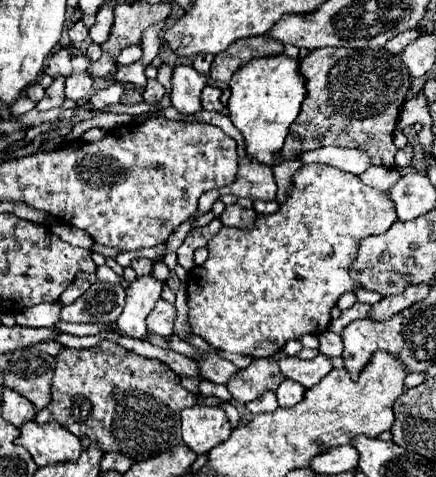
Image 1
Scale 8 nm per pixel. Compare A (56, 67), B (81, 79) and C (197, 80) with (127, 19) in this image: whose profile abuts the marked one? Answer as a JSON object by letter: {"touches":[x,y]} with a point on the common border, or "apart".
{"A":"apart","B":{"touches":[89,73]},"C":"apart"}

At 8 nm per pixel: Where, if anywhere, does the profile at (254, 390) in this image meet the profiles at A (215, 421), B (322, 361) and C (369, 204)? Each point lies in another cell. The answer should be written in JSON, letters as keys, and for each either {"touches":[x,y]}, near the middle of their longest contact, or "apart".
{"A":"apart","B":{"touches":[280,370]},"C":{"touches":[262,357]}}

